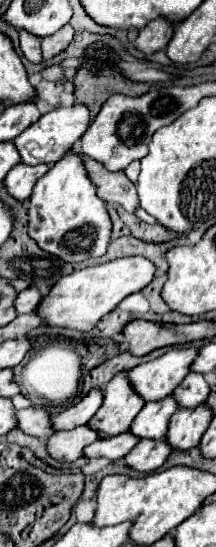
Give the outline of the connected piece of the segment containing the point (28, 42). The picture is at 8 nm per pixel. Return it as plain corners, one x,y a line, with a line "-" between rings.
20,32
20,48
22,48
22,54
28,58
28,62
32,64
42,62
40,40
36,40
36,36
28,36
28,32

